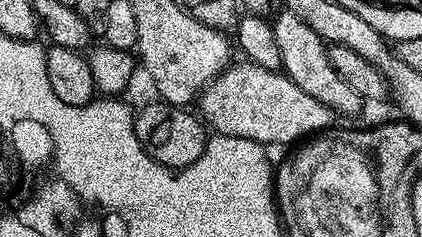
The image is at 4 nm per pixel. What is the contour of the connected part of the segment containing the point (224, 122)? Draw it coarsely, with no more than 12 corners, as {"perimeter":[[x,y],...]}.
{"perimeter":[[234,62],[202,89],[217,135],[293,145],[336,113],[285,72]]}

